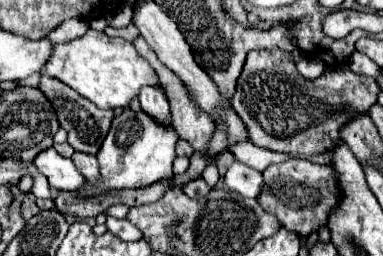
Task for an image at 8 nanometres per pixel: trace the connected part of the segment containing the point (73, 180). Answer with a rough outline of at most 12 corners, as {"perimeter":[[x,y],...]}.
{"perimeter":[[55,148],[33,164],[53,188],[75,190],[85,178]]}

